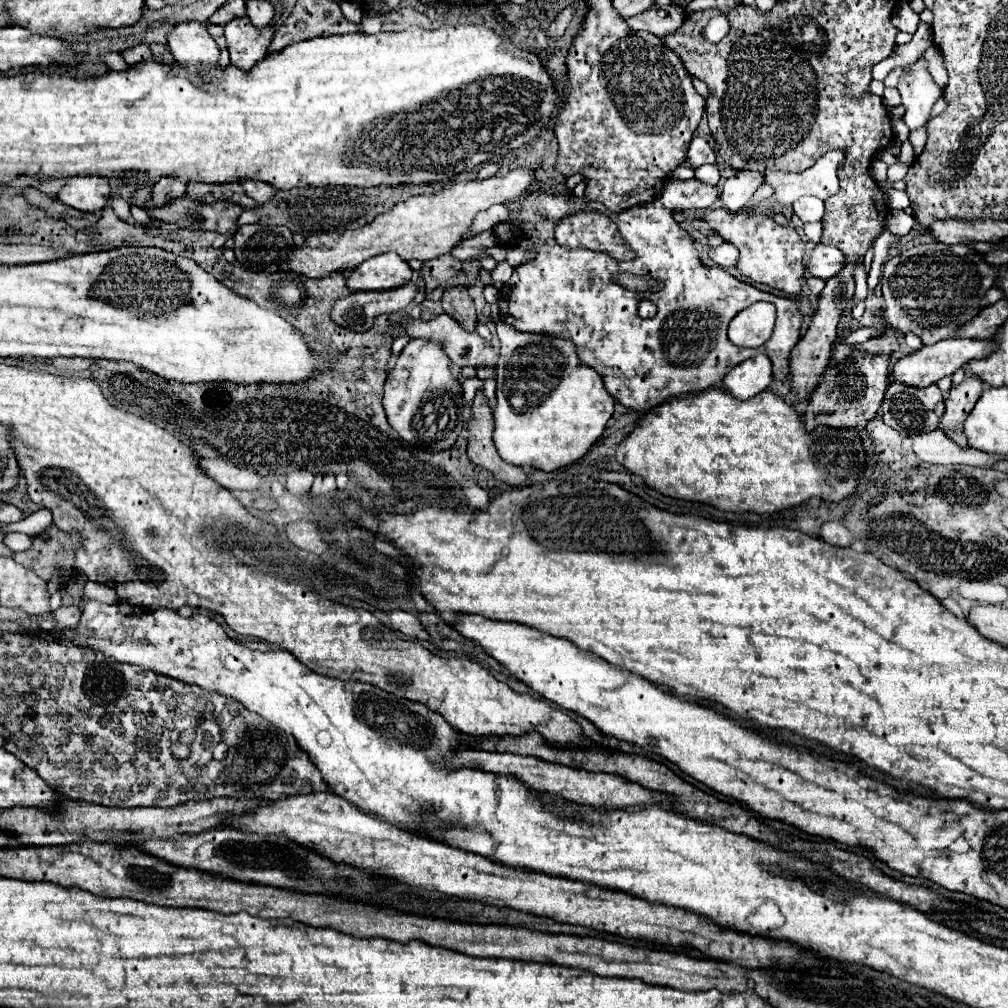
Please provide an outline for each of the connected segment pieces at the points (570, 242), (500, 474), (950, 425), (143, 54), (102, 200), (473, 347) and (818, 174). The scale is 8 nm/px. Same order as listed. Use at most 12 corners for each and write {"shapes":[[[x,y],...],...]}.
{"shapes":[[[603,214],[565,216],[563,248],[589,248],[633,260],[617,224]],[[477,390],[467,422],[467,456],[495,478],[519,486],[521,466],[499,458],[493,446],[489,400]],[[967,374],[951,388],[939,428],[967,448],[963,422],[973,410],[983,382]],[[139,44],[121,52],[129,66],[151,58],[147,44]],[[75,176],[59,200],[81,212],[107,206],[105,178]],[[447,314],[399,328],[441,342],[457,366],[495,366],[499,354]],[[843,152],[821,156],[799,174],[771,172],[781,204],[809,194],[827,200],[839,190]]]}

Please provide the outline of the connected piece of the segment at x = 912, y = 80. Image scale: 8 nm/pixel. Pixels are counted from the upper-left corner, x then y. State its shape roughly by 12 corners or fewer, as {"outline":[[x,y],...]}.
{"outline":[[923,56],[905,68],[897,88],[911,130],[925,126],[943,90]]}

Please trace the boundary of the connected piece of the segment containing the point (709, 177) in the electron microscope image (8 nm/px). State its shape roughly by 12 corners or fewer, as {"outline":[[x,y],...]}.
{"outline":[[717,164],[701,166],[695,178],[717,186],[721,174]]}

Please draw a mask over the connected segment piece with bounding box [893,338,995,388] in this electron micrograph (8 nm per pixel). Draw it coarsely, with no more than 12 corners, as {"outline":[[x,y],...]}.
{"outline":[[939,340],[893,366],[915,388],[951,376],[995,350],[993,340]]}

